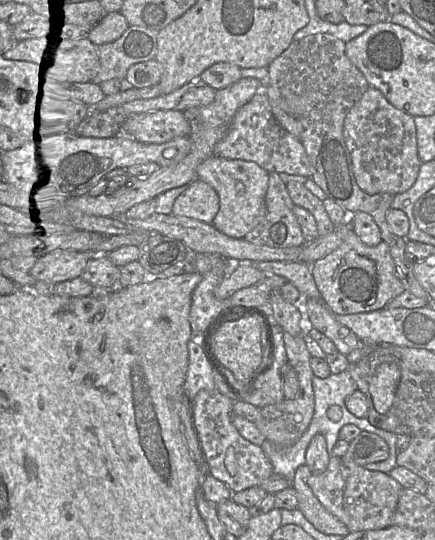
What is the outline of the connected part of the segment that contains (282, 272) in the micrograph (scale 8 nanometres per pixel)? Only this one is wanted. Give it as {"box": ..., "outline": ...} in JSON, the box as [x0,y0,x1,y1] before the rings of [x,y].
{"box":[237,261,322,302],"outline":[[[250,261],[237,262],[239,265],[251,266],[263,274],[275,274],[284,277],[292,283],[303,298],[312,298],[322,302],[321,294],[316,286],[311,272],[311,265],[304,262],[286,261]]]}

